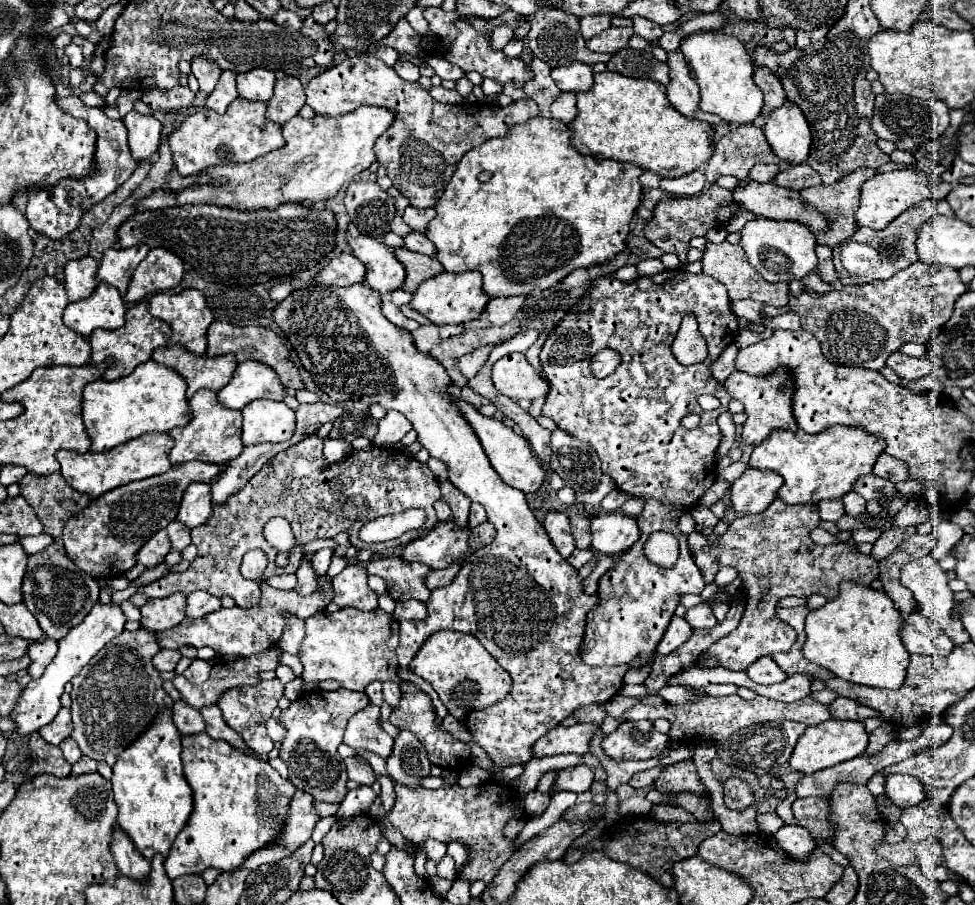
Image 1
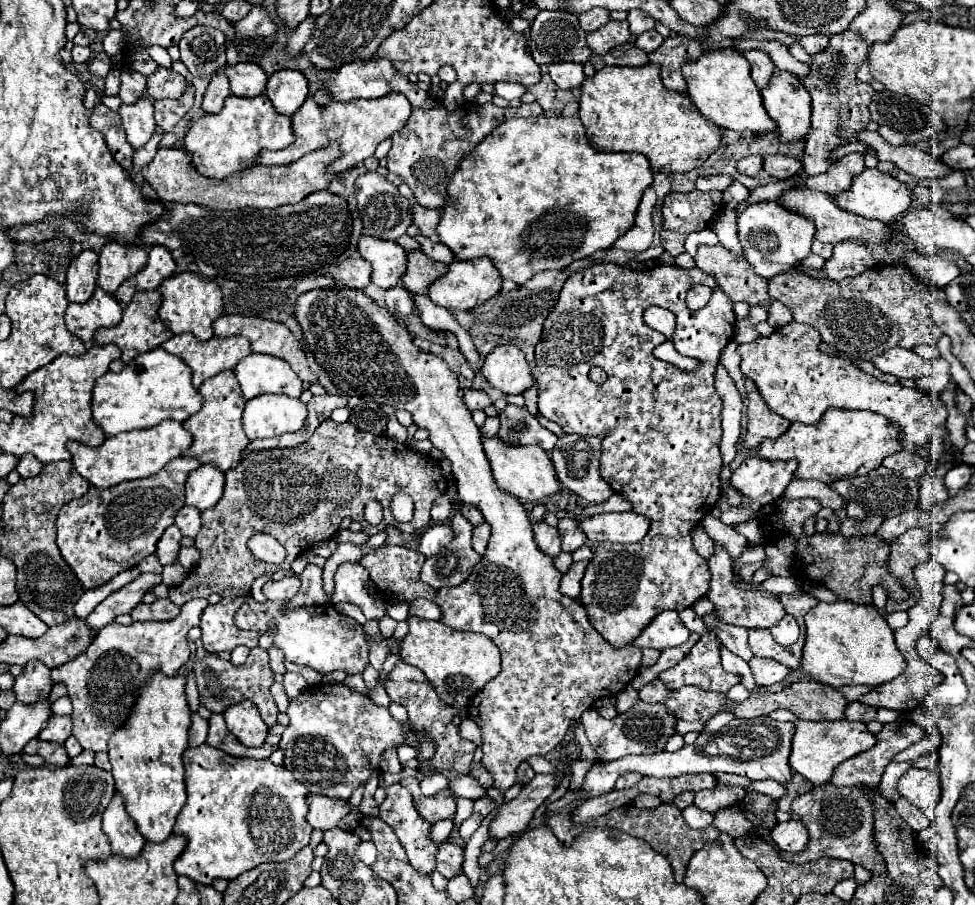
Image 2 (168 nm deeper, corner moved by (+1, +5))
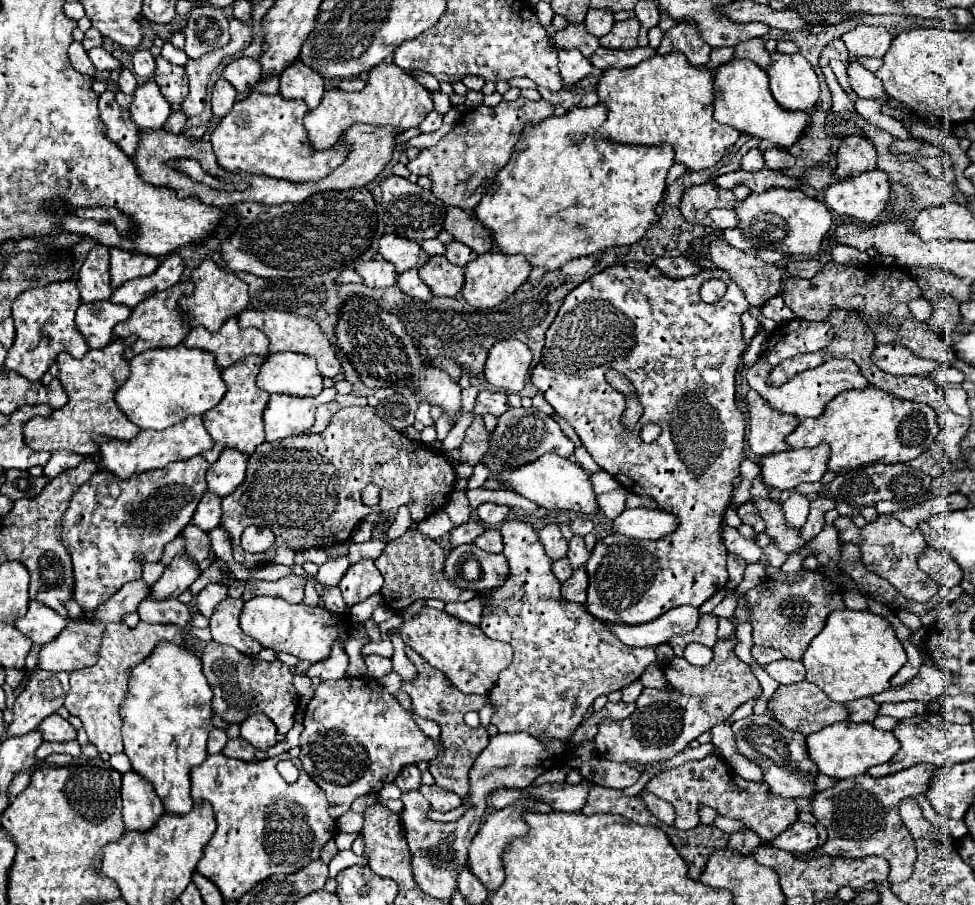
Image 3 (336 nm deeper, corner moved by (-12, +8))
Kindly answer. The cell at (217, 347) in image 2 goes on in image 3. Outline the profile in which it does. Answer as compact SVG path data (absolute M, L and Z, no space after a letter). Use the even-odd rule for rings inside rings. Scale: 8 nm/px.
M230 318L216 334L198 326L192 328L182 342L188 348L200 348L216 356L216 366L220 370L232 366L246 356L266 356L268 336L258 328L238 328L236 318Z

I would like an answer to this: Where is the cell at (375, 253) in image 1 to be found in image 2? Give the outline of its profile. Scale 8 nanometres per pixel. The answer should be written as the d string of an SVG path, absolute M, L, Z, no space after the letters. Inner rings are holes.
M361 237L359 253L373 265L371 281L381 289L389 289L397 285L407 271L407 253L401 245L389 243L383 239Z

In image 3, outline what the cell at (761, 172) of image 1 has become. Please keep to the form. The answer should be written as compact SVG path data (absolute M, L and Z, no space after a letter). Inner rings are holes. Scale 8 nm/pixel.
M758 148L750 150L750 152L742 158L742 168L744 168L744 170L750 170L750 172L754 172L754 170L758 170L758 168L764 168L764 154L762 154Z

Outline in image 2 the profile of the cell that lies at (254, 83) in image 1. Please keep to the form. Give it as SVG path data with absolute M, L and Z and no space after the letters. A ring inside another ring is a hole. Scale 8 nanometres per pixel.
M241 61L233 67L227 65L225 75L229 79L231 95L235 97L257 97L263 93L265 83L267 83L265 71L259 65L249 63L249 61Z

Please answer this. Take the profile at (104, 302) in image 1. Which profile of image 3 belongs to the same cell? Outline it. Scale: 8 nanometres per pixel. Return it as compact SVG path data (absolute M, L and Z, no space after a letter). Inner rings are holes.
M110 300L80 304L76 312L76 328L86 338L90 348L104 348L112 342L112 328L128 320L130 308Z

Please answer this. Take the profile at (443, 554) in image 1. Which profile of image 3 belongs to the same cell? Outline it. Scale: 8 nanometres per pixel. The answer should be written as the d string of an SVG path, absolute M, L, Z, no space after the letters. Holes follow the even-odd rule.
M482 522L462 524L462 526L450 530L450 534L448 534L448 544L450 544L450 546L460 546L460 544L474 542L484 530L486 530L486 526L484 526Z

